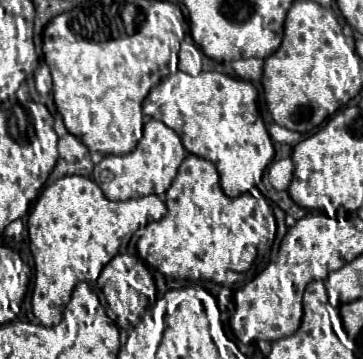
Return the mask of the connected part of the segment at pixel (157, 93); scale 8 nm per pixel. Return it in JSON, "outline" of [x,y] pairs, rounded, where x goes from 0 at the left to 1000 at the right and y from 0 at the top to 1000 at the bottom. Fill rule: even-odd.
{"outline":[[[488,201],[449,217],[438,240],[416,251],[416,262],[394,284],[394,315],[477,357],[499,379],[499,396],[515,423],[587,451],[609,490],[609,524],[631,552],[675,540],[705,521],[722,501],[736,457],[752,446],[758,418],[752,418],[741,368],[725,345],[725,329],[713,323],[708,251],[697,245],[691,228],[636,217],[603,201],[554,201],[548,212]]]}

